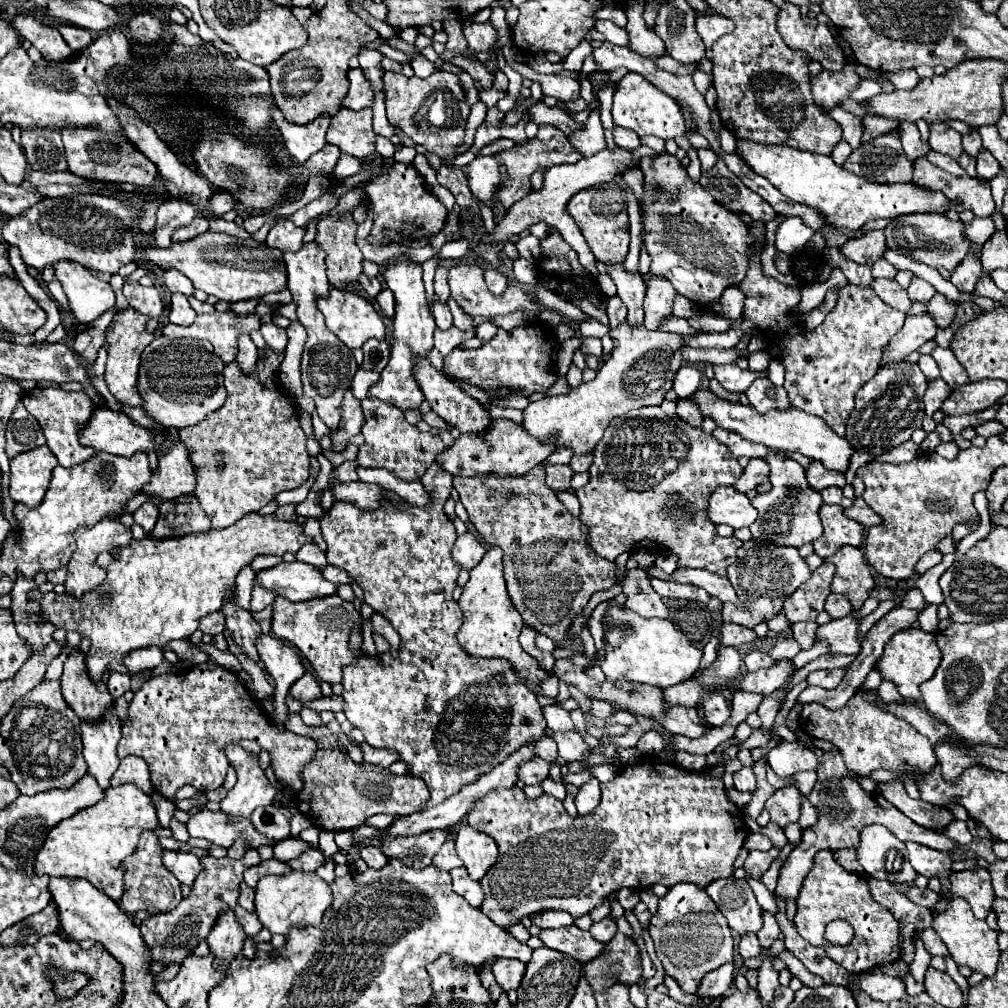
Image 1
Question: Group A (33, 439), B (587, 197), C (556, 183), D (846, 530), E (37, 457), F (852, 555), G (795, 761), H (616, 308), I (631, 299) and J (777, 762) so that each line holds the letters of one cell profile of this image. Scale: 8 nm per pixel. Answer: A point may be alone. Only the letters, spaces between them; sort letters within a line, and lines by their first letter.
A
B
C
D
E
F
G J
H
I

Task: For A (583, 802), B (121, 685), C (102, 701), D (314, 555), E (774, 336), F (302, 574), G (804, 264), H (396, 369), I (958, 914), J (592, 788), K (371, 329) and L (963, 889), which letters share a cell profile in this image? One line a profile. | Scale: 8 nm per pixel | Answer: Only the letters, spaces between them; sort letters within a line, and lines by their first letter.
A J
B
C
D
E G
F
H
I
K
L

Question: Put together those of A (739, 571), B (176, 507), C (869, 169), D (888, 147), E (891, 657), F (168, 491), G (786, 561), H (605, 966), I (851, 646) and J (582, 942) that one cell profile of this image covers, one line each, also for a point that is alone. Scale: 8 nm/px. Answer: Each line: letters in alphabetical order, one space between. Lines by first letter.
A G
B
C D
E
F
H
I
J

